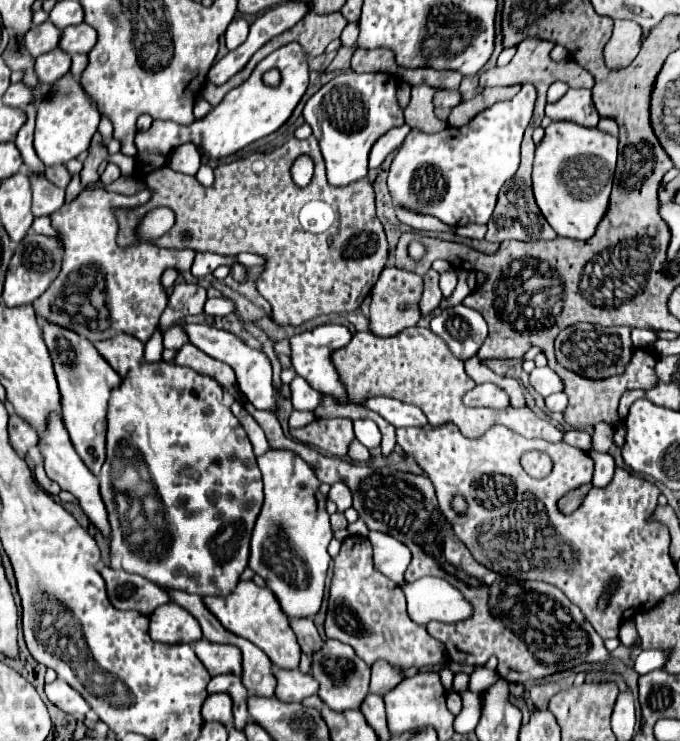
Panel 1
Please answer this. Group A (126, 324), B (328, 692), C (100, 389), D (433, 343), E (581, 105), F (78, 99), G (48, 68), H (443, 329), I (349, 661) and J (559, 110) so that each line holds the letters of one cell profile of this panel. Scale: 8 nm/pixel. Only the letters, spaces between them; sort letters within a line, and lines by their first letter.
A
B I
C
D
E J
F
G
H

